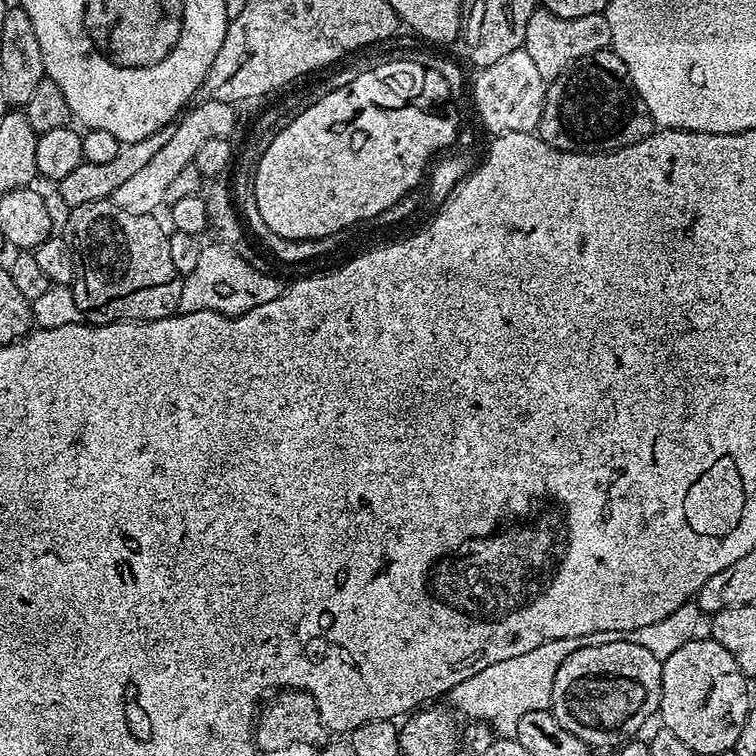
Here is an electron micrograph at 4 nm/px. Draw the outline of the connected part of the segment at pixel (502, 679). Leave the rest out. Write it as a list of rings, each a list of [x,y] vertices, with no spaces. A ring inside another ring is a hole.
[[[699,603],[683,604],[674,614],[666,614],[662,622],[650,622],[650,626],[642,626],[629,632],[595,632],[589,636],[578,638],[558,638],[550,642],[542,642],[542,646],[534,646],[534,650],[526,650],[526,654],[518,654],[518,658],[506,658],[506,662],[494,662],[494,666],[486,666],[486,670],[478,670],[478,674],[470,674],[466,682],[458,682],[450,693],[452,704],[469,721],[484,720],[491,726],[497,737],[515,737],[518,730],[518,718],[522,714],[530,714],[530,710],[546,712],[552,706],[554,690],[554,674],[558,674],[558,666],[574,654],[574,650],[586,646],[598,646],[606,642],[618,642],[623,638],[626,642],[634,642],[643,646],[663,662],[678,650],[678,646],[686,646],[686,642],[697,639],[696,627],[700,624],[702,613]]]

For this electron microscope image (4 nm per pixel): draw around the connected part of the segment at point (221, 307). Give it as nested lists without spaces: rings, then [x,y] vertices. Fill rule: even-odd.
[[[219,242],[205,243],[198,254],[198,263],[194,270],[183,277],[180,286],[180,312],[197,312],[210,310],[223,316],[241,316],[246,310],[254,310],[254,306],[263,306],[266,302],[274,302],[285,290],[276,276],[255,268],[248,260],[243,260],[236,253],[237,249]]]

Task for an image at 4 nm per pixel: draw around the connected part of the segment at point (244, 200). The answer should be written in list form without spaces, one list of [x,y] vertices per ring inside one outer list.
[[[290,94],[284,97],[280,102],[266,109],[251,126],[244,144],[235,155],[230,170],[230,191],[233,196],[233,203],[240,207],[241,217],[245,222],[247,231],[254,234],[255,238],[278,260],[286,264],[298,264],[300,262],[308,262],[322,256],[326,256],[336,251],[346,238],[344,232],[335,232],[334,235],[326,235],[320,239],[310,240],[294,240],[282,238],[281,235],[275,234],[270,230],[266,222],[263,221],[261,214],[258,212],[257,199],[254,196],[254,182],[257,163],[261,160],[262,154],[266,152],[266,148],[270,142],[294,120],[305,108],[306,102],[303,101],[298,94]]]

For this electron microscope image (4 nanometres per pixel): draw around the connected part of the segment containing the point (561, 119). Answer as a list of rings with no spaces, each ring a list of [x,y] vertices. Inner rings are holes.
[[[611,47],[600,48],[581,60],[575,60],[569,68],[563,68],[555,80],[547,81],[538,135],[542,142],[560,152],[616,152],[634,142],[642,142],[642,138],[652,135],[653,131],[650,110],[646,110],[646,102],[642,102],[634,90],[626,62],[622,62]]]

